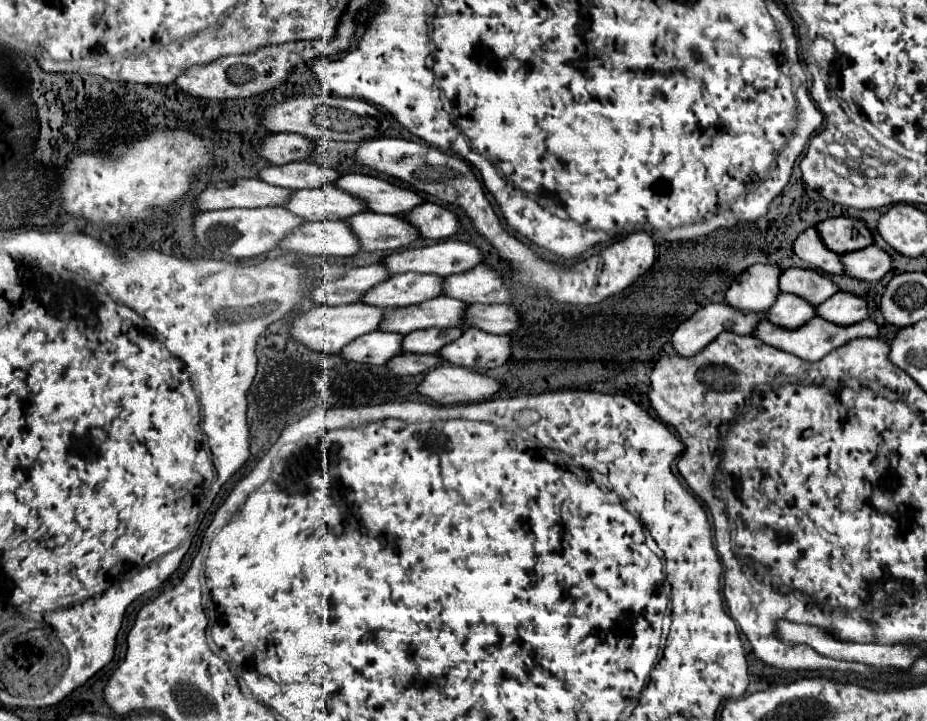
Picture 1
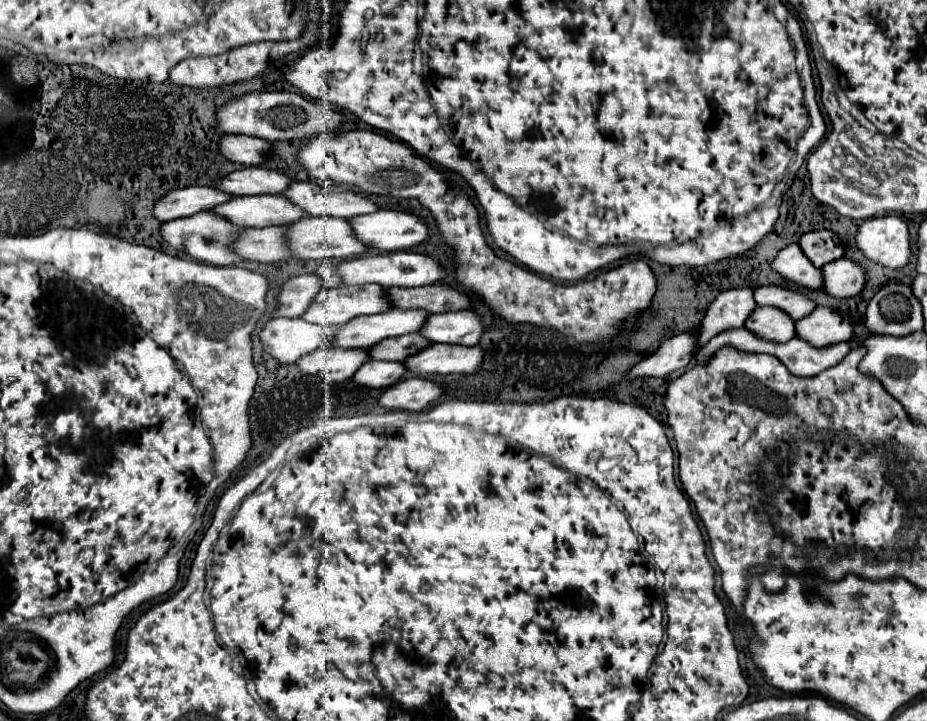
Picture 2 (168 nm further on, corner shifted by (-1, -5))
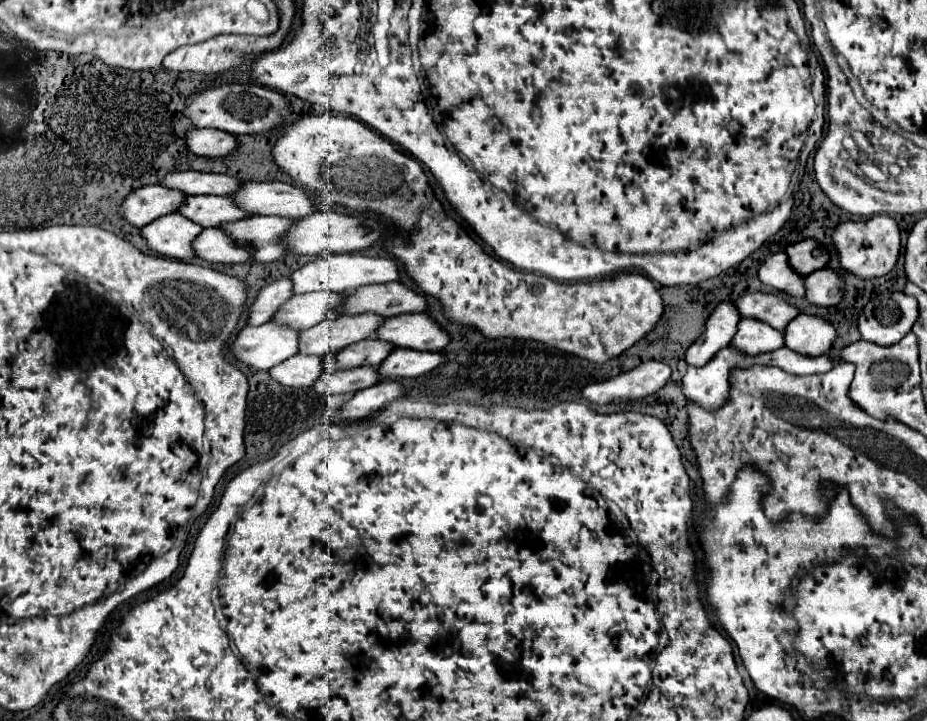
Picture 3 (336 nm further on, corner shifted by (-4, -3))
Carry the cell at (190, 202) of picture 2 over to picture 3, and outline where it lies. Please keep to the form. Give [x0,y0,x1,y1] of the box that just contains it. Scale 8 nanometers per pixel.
[119,185,185,227]

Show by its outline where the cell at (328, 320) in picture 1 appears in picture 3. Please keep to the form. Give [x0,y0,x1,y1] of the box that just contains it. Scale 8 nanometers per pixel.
[231,323,299,371]

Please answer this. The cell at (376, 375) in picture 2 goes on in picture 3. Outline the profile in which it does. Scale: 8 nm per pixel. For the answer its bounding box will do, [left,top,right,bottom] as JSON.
[313,367,381,395]

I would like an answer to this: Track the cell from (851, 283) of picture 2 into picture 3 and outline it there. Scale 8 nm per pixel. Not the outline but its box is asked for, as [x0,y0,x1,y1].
[805,269,843,307]

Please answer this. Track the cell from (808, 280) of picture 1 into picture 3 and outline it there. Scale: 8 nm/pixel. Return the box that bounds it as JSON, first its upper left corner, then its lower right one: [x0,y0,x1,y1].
[735,293,799,331]

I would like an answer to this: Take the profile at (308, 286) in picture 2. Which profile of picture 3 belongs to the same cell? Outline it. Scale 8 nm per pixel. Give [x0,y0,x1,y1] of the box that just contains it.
[247,277,291,325]

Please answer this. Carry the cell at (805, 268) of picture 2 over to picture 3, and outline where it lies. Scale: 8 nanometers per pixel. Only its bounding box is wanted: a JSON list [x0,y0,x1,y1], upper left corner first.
[757,253,805,297]

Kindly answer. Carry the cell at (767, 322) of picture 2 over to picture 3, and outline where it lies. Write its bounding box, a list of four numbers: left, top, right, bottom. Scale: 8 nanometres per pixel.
[731,319,783,355]

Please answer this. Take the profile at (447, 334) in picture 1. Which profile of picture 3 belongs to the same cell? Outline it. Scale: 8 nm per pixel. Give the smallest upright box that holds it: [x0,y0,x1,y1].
[325,339,393,371]

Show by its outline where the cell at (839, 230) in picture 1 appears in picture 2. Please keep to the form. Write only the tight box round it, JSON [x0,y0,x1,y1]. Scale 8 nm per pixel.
[800,229,844,267]

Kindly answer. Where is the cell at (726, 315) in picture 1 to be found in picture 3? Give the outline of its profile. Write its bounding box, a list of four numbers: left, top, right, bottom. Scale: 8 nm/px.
[581,361,671,405]

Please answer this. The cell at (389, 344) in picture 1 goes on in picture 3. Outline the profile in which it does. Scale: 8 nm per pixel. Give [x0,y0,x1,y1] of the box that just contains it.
[269,355,323,387]

